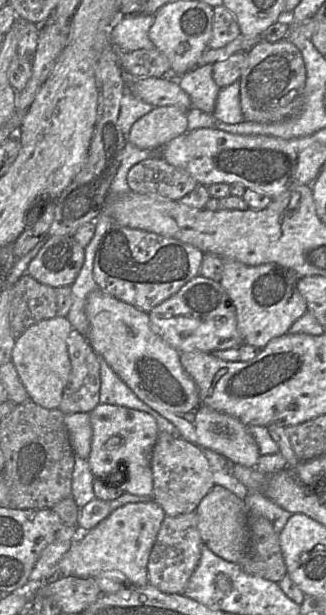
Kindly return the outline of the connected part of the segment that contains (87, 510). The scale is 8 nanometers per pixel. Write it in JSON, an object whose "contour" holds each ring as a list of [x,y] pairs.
{"contour":[[[124,493],[119,498],[110,501],[94,498],[80,509],[78,519],[80,531],[87,532],[93,529],[114,510],[123,505],[128,503],[147,502],[150,499],[152,499],[150,496],[137,496],[128,493]]]}

